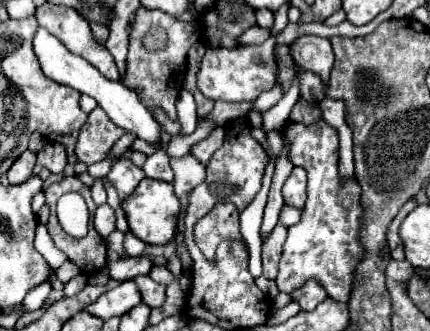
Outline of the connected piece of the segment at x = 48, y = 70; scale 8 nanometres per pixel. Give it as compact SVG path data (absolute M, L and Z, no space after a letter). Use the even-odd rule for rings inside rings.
M38 27L36 29L36 35L34 35L34 53L40 61L40 67L44 71L46 77L54 79L56 83L62 83L62 85L68 85L68 87L74 87L76 91L84 93L84 95L90 95L98 101L98 105L106 111L106 115L122 129L126 131L132 131L136 133L136 137L152 143L152 145L158 145L160 143L160 125L154 121L152 113L148 113L148 109L144 109L144 105L140 105L140 99L134 91L128 91L120 81L110 81L106 79L96 67L92 67L86 59L74 55L72 51L66 49L66 45L54 37L46 27Z

